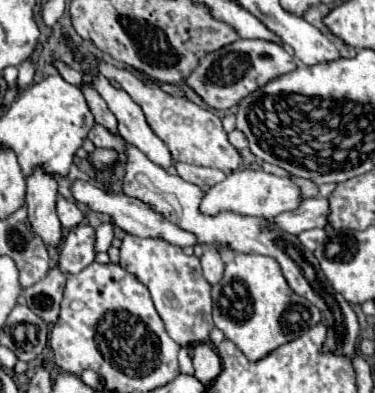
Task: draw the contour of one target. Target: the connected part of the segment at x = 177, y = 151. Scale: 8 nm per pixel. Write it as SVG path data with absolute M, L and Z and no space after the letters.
M97 61L95 67L99 69L99 73L103 77L117 79L121 83L121 87L131 95L131 99L143 109L151 131L161 141L165 141L165 145L169 147L175 163L191 163L191 165L215 167L215 169L221 169L225 173L233 173L233 171L241 169L241 165L243 165L241 151L235 149L229 143L227 133L225 133L225 129L221 125L221 119L213 111L203 109L203 107L191 103L189 99L173 97L173 95L161 91L159 87L151 87L151 85L143 83L141 79L137 79L127 69L117 69L117 67L113 67L113 65L105 63L105 61Z

